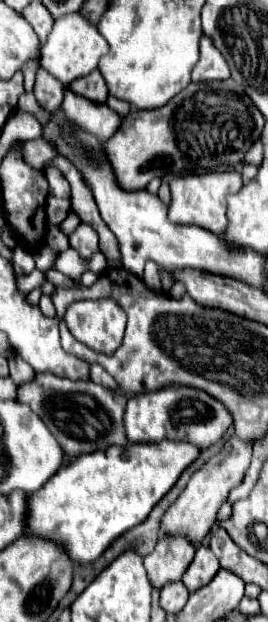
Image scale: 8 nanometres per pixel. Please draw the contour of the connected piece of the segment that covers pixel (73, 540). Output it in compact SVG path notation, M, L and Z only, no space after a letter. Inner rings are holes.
M161 441L161 443L129 443L113 445L105 451L87 453L61 467L33 497L29 497L29 533L57 541L67 549L69 557L83 565L95 561L117 537L143 523L151 509L165 497L177 483L181 473L199 457L201 449L187 441Z

